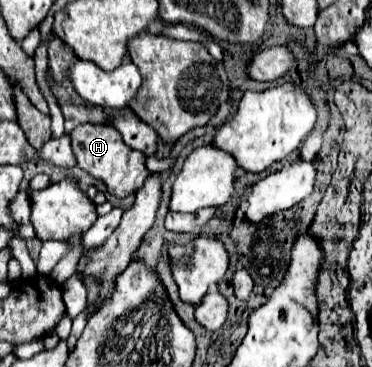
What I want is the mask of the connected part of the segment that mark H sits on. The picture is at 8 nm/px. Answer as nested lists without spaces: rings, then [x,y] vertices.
[[[80,124],[80,126],[74,128],[74,132],[70,134],[70,138],[72,138],[72,150],[74,150],[76,158],[78,158],[78,166],[80,166],[84,172],[88,172],[92,178],[102,180],[104,186],[106,186],[106,190],[108,190],[110,194],[114,194],[116,198],[126,198],[128,194],[134,194],[136,190],[140,190],[142,184],[144,184],[144,180],[146,180],[148,174],[150,174],[150,172],[146,170],[146,156],[144,156],[142,152],[136,152],[136,150],[128,148],[128,146],[120,140],[120,134],[118,134],[112,126]]]

